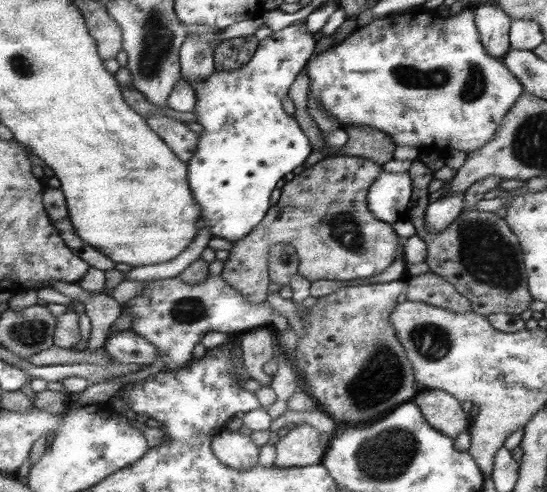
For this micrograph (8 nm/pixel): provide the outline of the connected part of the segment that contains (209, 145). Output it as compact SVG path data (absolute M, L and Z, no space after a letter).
M300 19L294 21L294 23L288 25L285 28L281 28L278 31L273 31L272 35L259 41L258 47L255 49L255 52L252 54L252 57L244 65L241 65L238 69L235 69L234 71L224 71L224 70L214 69L211 75L205 77L201 82L193 82L192 80L186 81L181 71L181 76L179 77L179 79L181 81L187 82L187 85L189 85L193 89L193 92L195 93L196 96L195 108L193 109L197 117L196 122L202 125L202 127L204 127L204 133L200 135L200 139L199 139L199 149L195 153L195 156L192 157L191 161L187 162L190 171L189 182L191 185L192 194L195 195L196 202L199 203L200 207L203 207L202 215L200 215L200 219L198 221L198 231L202 231L203 229L209 229L209 232L213 235L213 237L221 237L222 239L226 239L226 241L235 242L238 240L243 240L244 237L252 233L252 231L263 221L264 216L266 216L267 213L271 210L271 195L272 195L272 191L276 190L276 185L278 185L278 181L280 181L280 179L282 179L282 177L284 177L286 173L290 173L290 171L294 171L296 167L300 167L300 165L302 165L302 163L306 161L306 157L308 157L308 153L310 153L310 143L308 143L308 139L306 139L306 135L304 135L304 133L300 131L300 127L298 127L298 123L296 123L296 120L292 117L288 117L288 115L284 113L284 109L282 109L282 99L284 99L284 97L288 95L288 91L290 91L290 87L292 87L292 83L294 83L294 79L296 79L296 77L298 77L298 73L300 73L300 71L304 69L304 65L306 65L306 61L311 59L311 55L314 53L314 49L316 49L316 41L317 41L316 35L310 33L309 29L307 28L307 21Z

